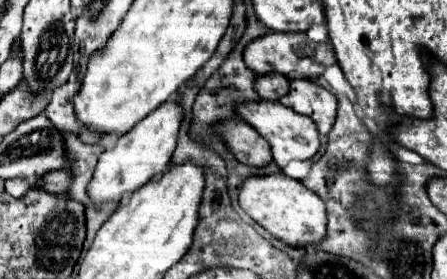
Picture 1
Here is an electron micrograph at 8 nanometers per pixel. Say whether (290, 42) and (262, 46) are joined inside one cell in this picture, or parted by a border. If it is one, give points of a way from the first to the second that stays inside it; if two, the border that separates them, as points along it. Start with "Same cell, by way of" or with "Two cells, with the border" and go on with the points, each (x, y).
Same cell, by way of (276, 38)

